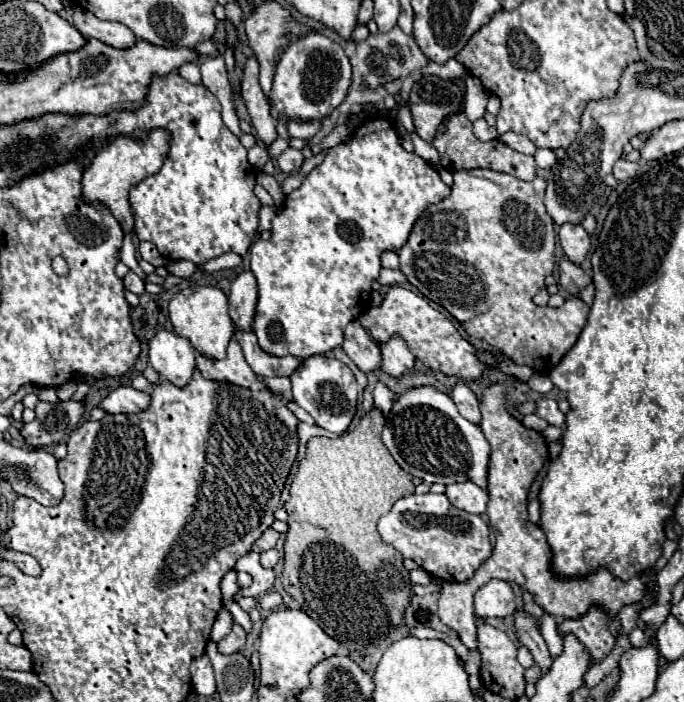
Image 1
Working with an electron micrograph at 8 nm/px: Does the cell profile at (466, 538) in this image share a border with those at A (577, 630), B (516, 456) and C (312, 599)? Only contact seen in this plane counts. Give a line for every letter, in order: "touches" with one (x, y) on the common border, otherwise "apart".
A: apart
B: touches (473, 571)
C: touches (379, 533)

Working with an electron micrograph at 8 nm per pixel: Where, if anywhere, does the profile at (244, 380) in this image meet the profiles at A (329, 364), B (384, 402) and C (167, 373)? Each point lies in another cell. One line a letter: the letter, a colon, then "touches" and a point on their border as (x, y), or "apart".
A: apart
B: apart
C: touches (195, 361)

